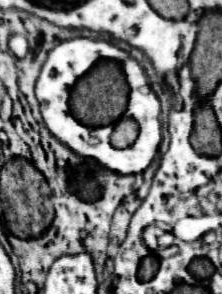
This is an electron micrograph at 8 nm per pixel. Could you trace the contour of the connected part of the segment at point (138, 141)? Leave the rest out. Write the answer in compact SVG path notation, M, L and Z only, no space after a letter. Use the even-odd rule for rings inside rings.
M78 36L78 38L70 38L70 40L64 40L64 42L56 44L48 52L48 58L46 58L46 62L42 66L42 72L38 76L36 98L40 102L40 112L42 112L44 124L48 126L48 130L62 144L66 144L68 148L72 148L78 156L90 156L90 158L94 158L96 162L100 162L102 166L106 166L112 172L118 172L118 174L140 174L140 172L144 172L148 168L148 164L152 162L152 158L156 156L158 146L162 142L160 100L152 92L152 88L148 84L146 70L130 54L126 54L124 50L120 50L118 46L114 46L114 44L110 44L110 42L102 40L102 38L84 38L84 36ZM100 58L110 58L110 60L116 60L116 62L122 64L122 70L124 70L124 74L128 78L128 84L130 84L130 100L128 100L126 116L134 118L140 124L140 136L138 136L138 124L134 124L134 120L120 118L116 122L116 126L114 126L112 144L110 144L110 128L112 126L86 128L86 126L78 124L78 120L74 120L74 116L70 116L68 100L70 100L70 90L72 90L74 82L80 76L84 76ZM118 148L122 148L122 150L118 150Z

